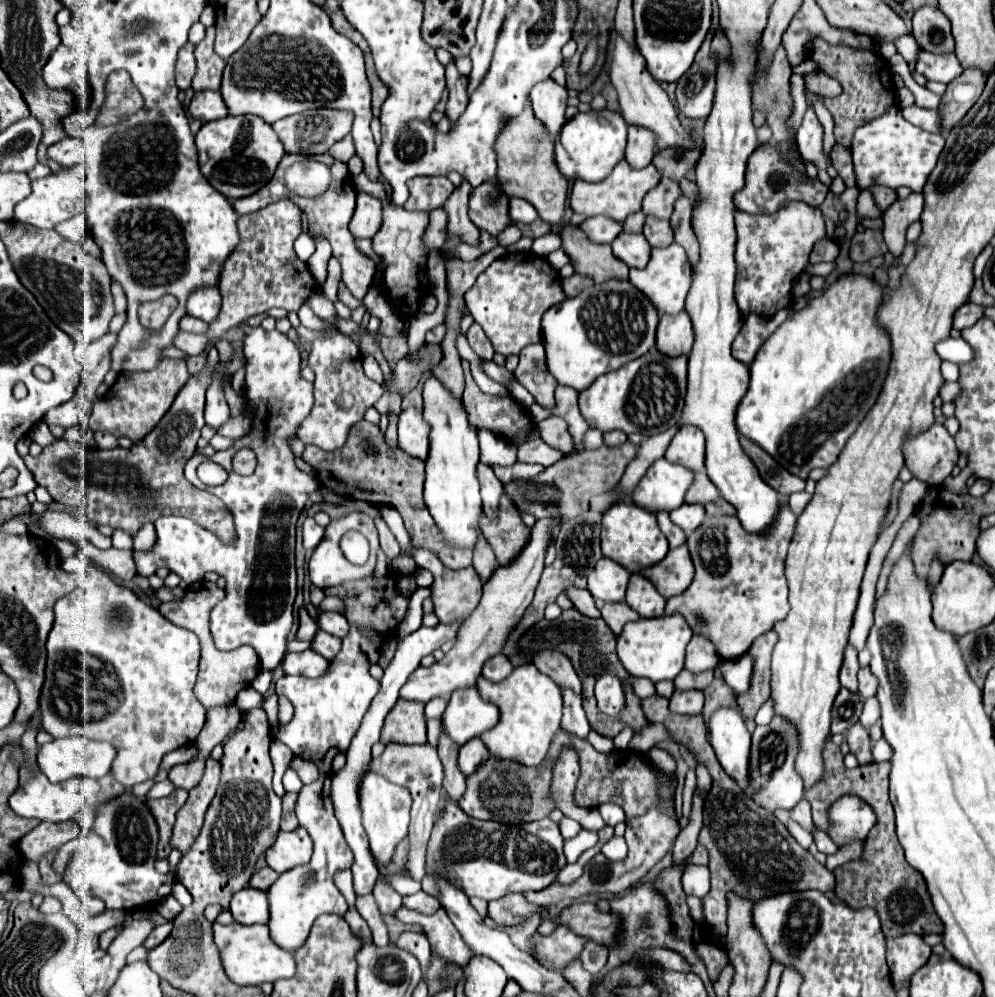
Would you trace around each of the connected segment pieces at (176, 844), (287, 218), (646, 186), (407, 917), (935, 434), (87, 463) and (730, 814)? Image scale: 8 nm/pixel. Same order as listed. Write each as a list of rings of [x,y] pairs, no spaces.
[[[207,758],[203,780],[199,782],[197,788],[189,792],[189,798],[179,810],[179,816],[175,820],[171,848],[179,850],[181,854],[187,852],[187,848],[191,848],[191,844],[195,842],[195,836],[199,836],[199,830],[203,826],[203,816],[215,796],[219,778],[221,778],[219,762],[215,762],[213,758]]]
[[[287,198],[273,202],[253,214],[245,214],[237,220],[241,242],[231,252],[229,260],[225,260],[217,286],[223,298],[221,312],[203,334],[179,332],[175,338],[177,348],[185,350],[189,356],[197,356],[205,352],[207,344],[221,338],[233,326],[273,306],[285,308],[287,312],[297,312],[303,304],[307,304],[323,320],[335,322],[333,302],[323,294],[323,288],[315,282],[309,268],[305,268],[305,262],[301,262],[293,250],[293,242],[303,232],[301,214],[303,214],[301,208],[297,208],[295,202]]]
[[[621,160],[613,172],[601,180],[601,182],[583,182],[583,180],[575,180],[573,188],[571,188],[571,196],[569,196],[569,206],[573,212],[577,214],[583,214],[583,216],[607,216],[611,220],[617,220],[617,222],[623,222],[629,214],[633,212],[639,212],[641,210],[641,200],[643,196],[655,188],[659,184],[661,176],[657,172],[657,168],[653,164],[649,164],[647,168],[643,170],[635,170],[631,168],[625,160]]]
[[[403,906],[395,912],[395,918],[401,920],[403,924],[423,926],[423,930],[431,942],[431,948],[435,948],[435,952],[439,952],[439,956],[443,956],[445,960],[457,962],[461,968],[465,968],[467,962],[473,958],[469,946],[459,936],[455,924],[451,924],[445,908],[439,908],[435,914],[425,916],[425,914],[419,914],[419,912]]]
[[[933,424],[923,434],[909,438],[903,446],[903,454],[905,466],[925,484],[943,484],[959,458],[955,440],[943,424]]]
[[[211,346],[207,364],[201,368],[201,372],[189,378],[163,420],[159,420],[159,424],[131,448],[117,446],[113,450],[99,450],[61,438],[55,444],[45,446],[39,460],[27,454],[23,458],[27,468],[33,472],[37,484],[43,486],[55,502],[61,502],[71,511],[73,506],[83,508],[91,520],[97,520],[97,524],[107,524],[115,530],[121,528],[135,536],[143,524],[171,514],[191,518],[199,526],[217,534],[223,544],[235,542],[237,536],[233,516],[225,504],[211,492],[195,488],[183,476],[183,466],[195,454],[201,428],[205,426],[205,390],[209,388],[215,364],[217,348]]]
[[[651,696],[643,700],[643,710],[647,720],[651,722],[663,722],[667,726],[667,730],[671,732],[671,736],[675,738],[675,742],[681,742],[689,748],[697,748],[695,754],[699,758],[699,762],[705,762],[711,778],[713,778],[713,788],[705,800],[705,810],[703,810],[703,828],[699,832],[699,844],[703,844],[709,850],[709,870],[711,870],[711,890],[709,894],[703,898],[703,910],[705,910],[705,924],[709,928],[709,942],[715,946],[725,948],[725,932],[727,932],[727,892],[735,892],[743,898],[749,898],[751,902],[757,902],[765,896],[773,896],[773,894],[783,894],[783,892],[799,892],[799,890],[821,890],[821,892],[829,892],[835,888],[835,876],[833,872],[829,872],[823,864],[819,864],[813,856],[811,856],[811,864],[809,864],[809,852],[805,848],[801,848],[795,838],[787,832],[787,828],[775,818],[773,812],[767,812],[765,808],[761,808],[755,802],[747,800],[747,794],[743,794],[743,790],[739,788],[739,784],[727,776],[721,768],[721,764],[715,758],[715,752],[711,748],[711,744],[707,742],[707,728],[703,724],[701,716],[681,716],[681,714],[673,714],[667,706],[667,698],[663,696]]]

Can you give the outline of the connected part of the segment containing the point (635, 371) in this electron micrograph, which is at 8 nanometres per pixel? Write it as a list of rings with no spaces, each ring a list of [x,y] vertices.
[[[653,348],[623,368],[599,376],[587,390],[579,394],[579,410],[587,424],[601,432],[623,430],[625,434],[633,434],[647,430],[647,436],[653,436],[677,424],[683,410],[685,388],[687,358],[669,358]]]

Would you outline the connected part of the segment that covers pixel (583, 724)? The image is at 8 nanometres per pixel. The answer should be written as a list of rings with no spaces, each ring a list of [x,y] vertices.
[[[563,688],[563,722],[561,728],[565,728],[567,732],[587,738],[591,726],[585,718],[583,706],[581,706],[581,694],[571,692],[571,688]]]

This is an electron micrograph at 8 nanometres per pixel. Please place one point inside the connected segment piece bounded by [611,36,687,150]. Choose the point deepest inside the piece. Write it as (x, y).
(643, 102)

